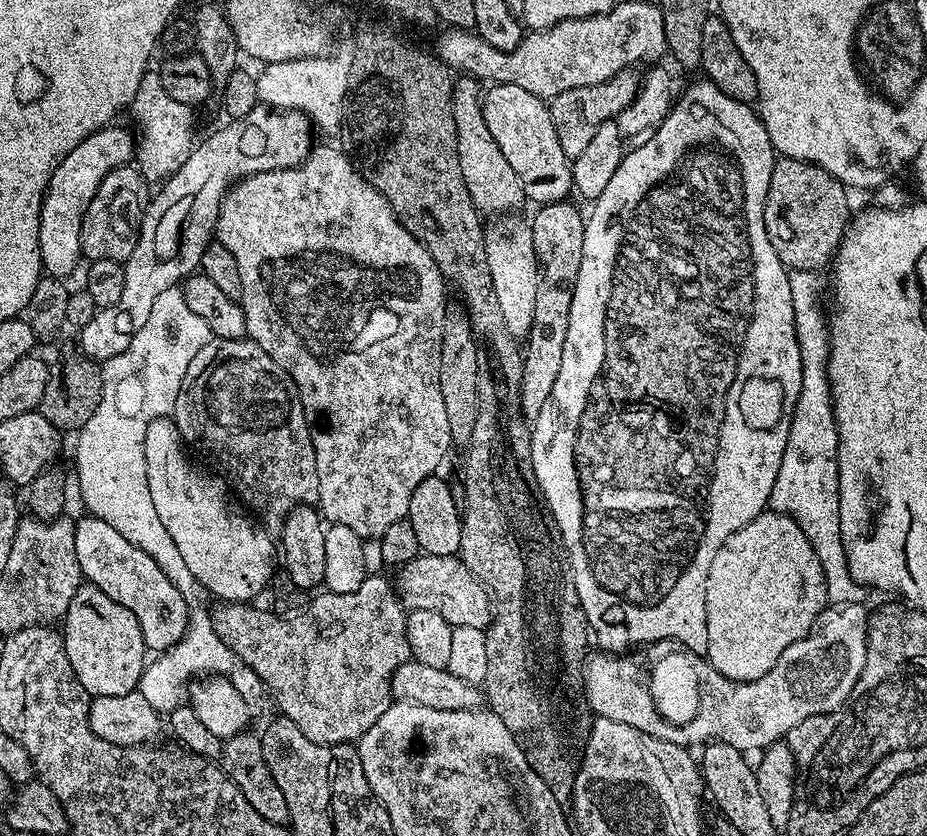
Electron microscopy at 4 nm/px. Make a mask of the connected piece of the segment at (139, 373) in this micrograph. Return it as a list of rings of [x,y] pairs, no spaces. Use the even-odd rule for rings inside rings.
[[[179,287],[165,290],[163,294],[158,294],[154,298],[154,310],[150,310],[150,318],[146,318],[146,326],[134,334],[134,342],[122,354],[118,354],[112,360],[103,365],[104,369],[104,393],[102,402],[98,402],[98,410],[90,414],[90,418],[79,428],[76,440],[76,476],[80,479],[80,496],[84,499],[84,504],[89,513],[98,517],[102,522],[110,522],[126,542],[134,542],[138,550],[146,550],[154,562],[158,562],[158,567],[162,569],[162,574],[178,586],[182,598],[188,603],[188,629],[182,639],[167,652],[161,652],[155,657],[156,660],[147,665],[144,669],[144,676],[140,679],[138,691],[154,710],[161,714],[172,712],[185,703],[186,693],[189,691],[188,680],[195,676],[198,678],[208,678],[213,674],[228,674],[236,667],[238,661],[233,656],[231,649],[226,642],[216,633],[212,625],[211,611],[206,607],[196,608],[204,599],[209,599],[209,592],[205,588],[197,585],[194,573],[186,567],[186,562],[182,554],[178,554],[178,545],[174,538],[170,538],[166,526],[162,526],[162,518],[158,518],[158,510],[154,510],[154,501],[150,498],[150,482],[146,482],[146,454],[144,453],[144,439],[146,430],[150,422],[154,422],[157,416],[168,416],[175,409],[176,399],[180,396],[180,387],[190,370],[190,362],[206,346],[209,340],[213,339],[210,326],[190,310],[186,304],[186,298]]]

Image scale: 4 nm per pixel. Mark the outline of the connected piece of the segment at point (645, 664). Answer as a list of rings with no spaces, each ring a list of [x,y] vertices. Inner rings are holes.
[[[659,640],[636,650],[636,660],[631,660],[628,656],[632,676],[646,676],[646,692],[652,700],[656,716],[666,720],[670,728],[684,730],[686,726],[690,726],[690,722],[698,718],[698,700],[704,692],[704,684],[698,678],[700,670],[696,670],[696,659],[700,655],[701,653],[682,646],[682,642],[677,640]]]

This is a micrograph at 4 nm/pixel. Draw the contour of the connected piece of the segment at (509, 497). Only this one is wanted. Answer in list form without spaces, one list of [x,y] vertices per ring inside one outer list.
[[[537,481],[533,484],[462,484],[462,489],[462,502],[466,509],[462,514],[464,525],[462,526],[462,542],[458,555],[461,562],[470,570],[470,574],[477,576],[484,587],[488,589],[494,601],[492,622],[485,631],[487,671],[482,691],[491,711],[495,712],[498,718],[502,718],[502,722],[506,722],[506,730],[510,730],[510,734],[518,742],[522,754],[526,754],[526,762],[530,762],[530,766],[538,774],[538,778],[542,778],[542,782],[546,782],[546,786],[550,786],[550,790],[556,797],[571,797],[576,775],[580,769],[580,757],[584,747],[588,745],[588,736],[592,732],[594,713],[588,704],[588,697],[584,694],[584,669],[586,657],[589,655],[590,629],[588,621],[584,619],[584,611],[580,609],[578,590],[574,586],[572,563],[568,561],[568,551],[564,545],[564,539],[548,510],[548,505],[541,497]]]

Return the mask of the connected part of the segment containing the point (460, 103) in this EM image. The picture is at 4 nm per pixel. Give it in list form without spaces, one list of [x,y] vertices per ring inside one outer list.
[[[468,74],[461,75],[452,85],[452,109],[458,134],[458,158],[462,162],[462,178],[466,178],[466,186],[470,190],[470,198],[476,203],[476,211],[481,214],[496,211],[502,212],[500,214],[507,213],[507,208],[516,199],[521,199],[522,193],[519,187],[513,186],[514,177],[510,162],[506,162],[506,154],[502,154],[498,142],[494,140],[494,134],[490,134],[490,129],[486,127],[481,81]]]

